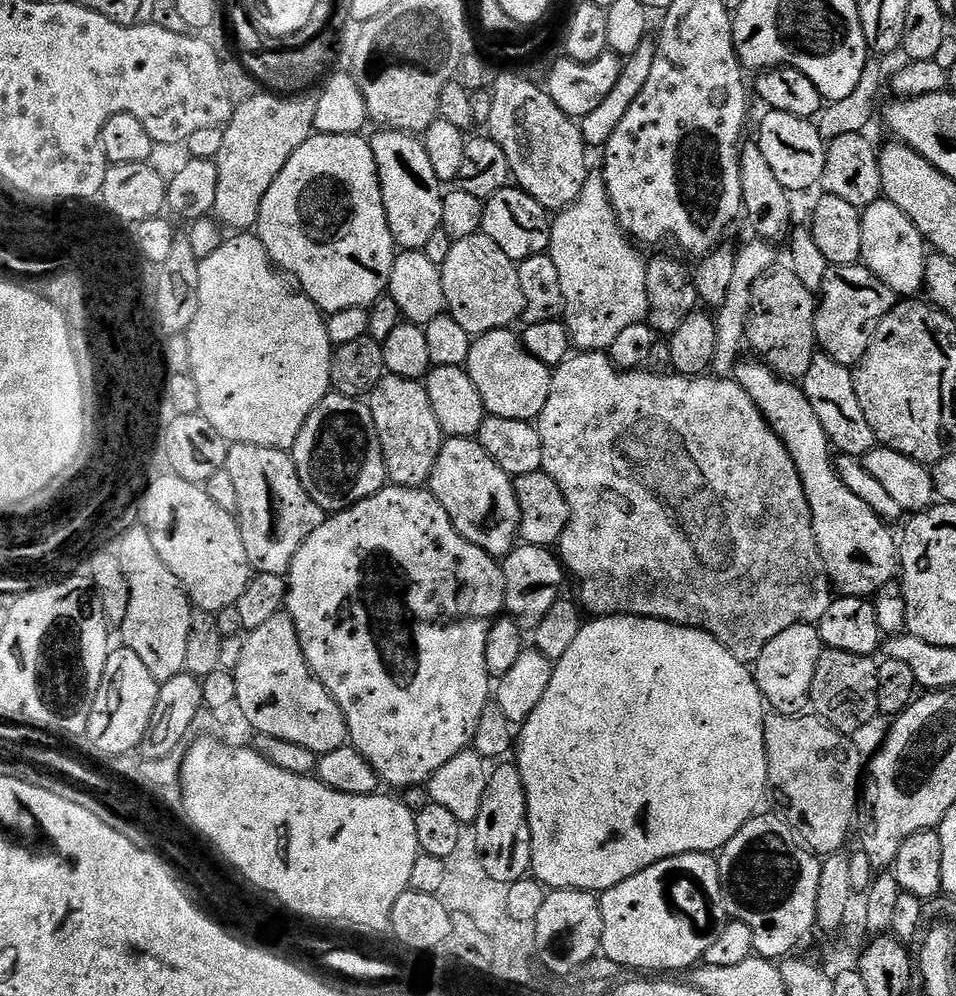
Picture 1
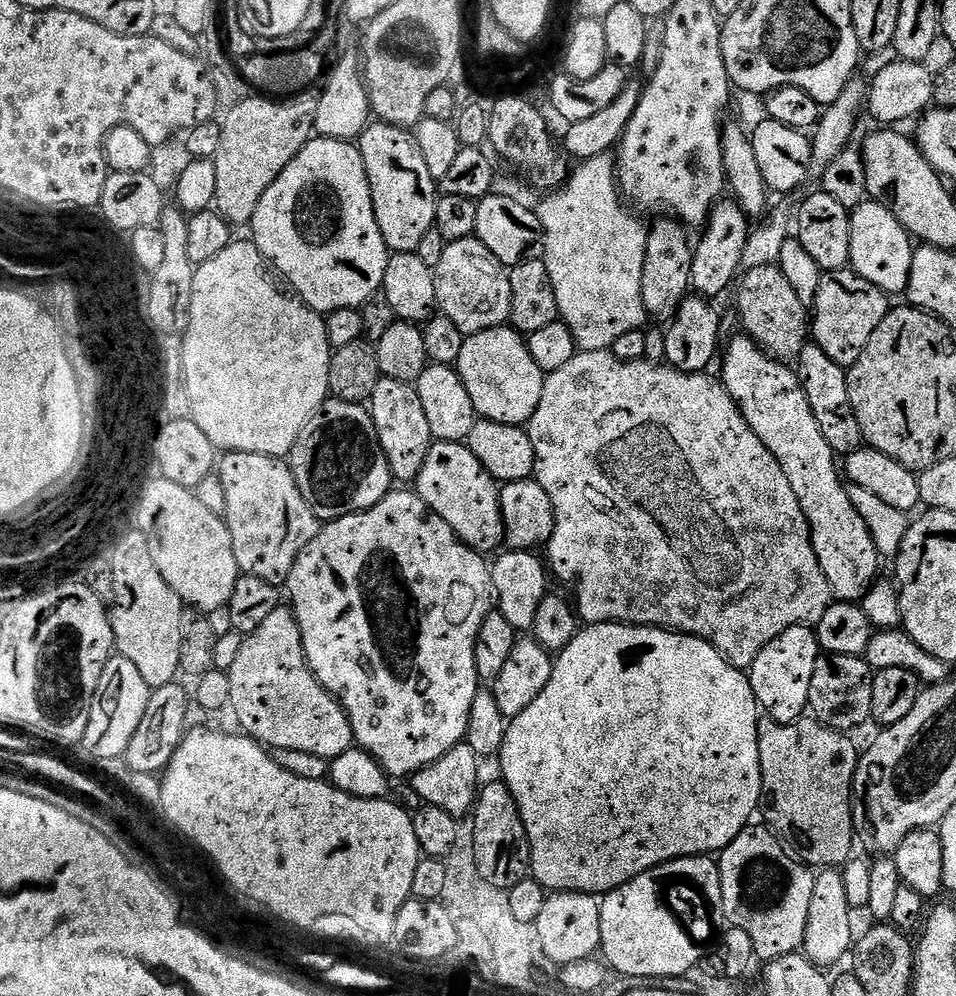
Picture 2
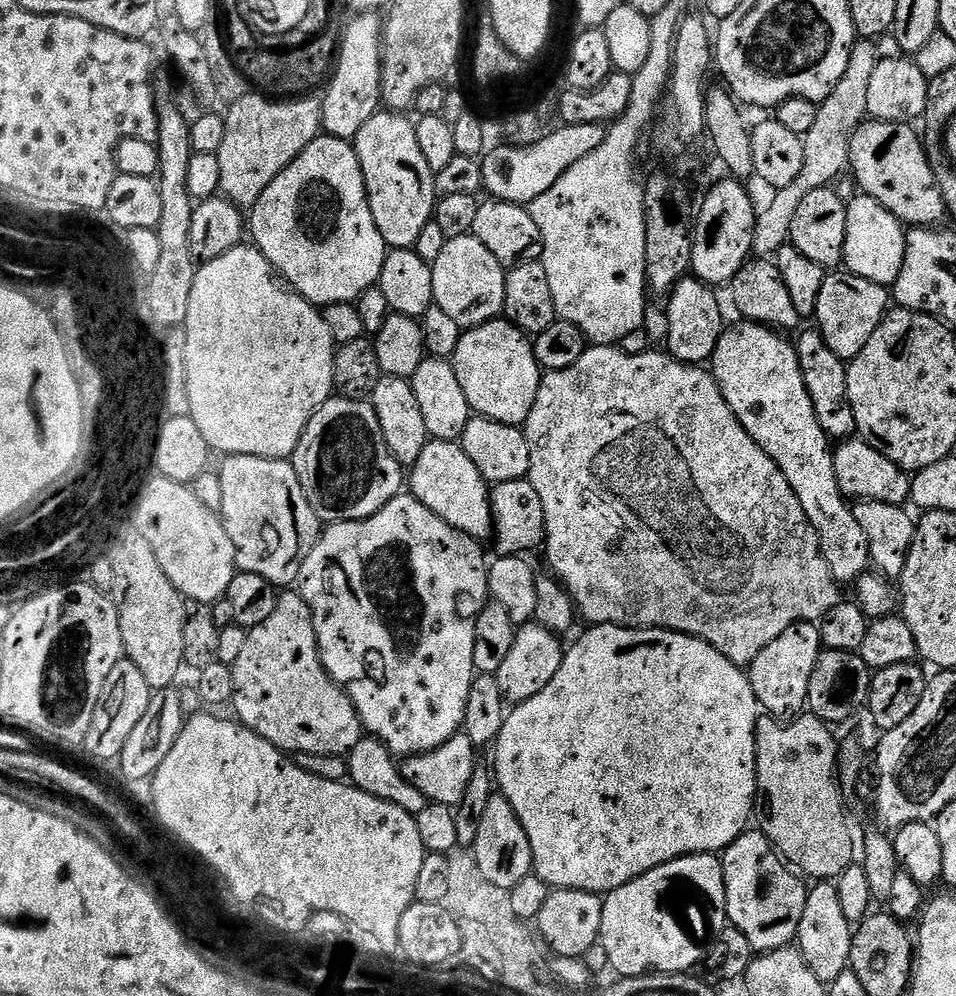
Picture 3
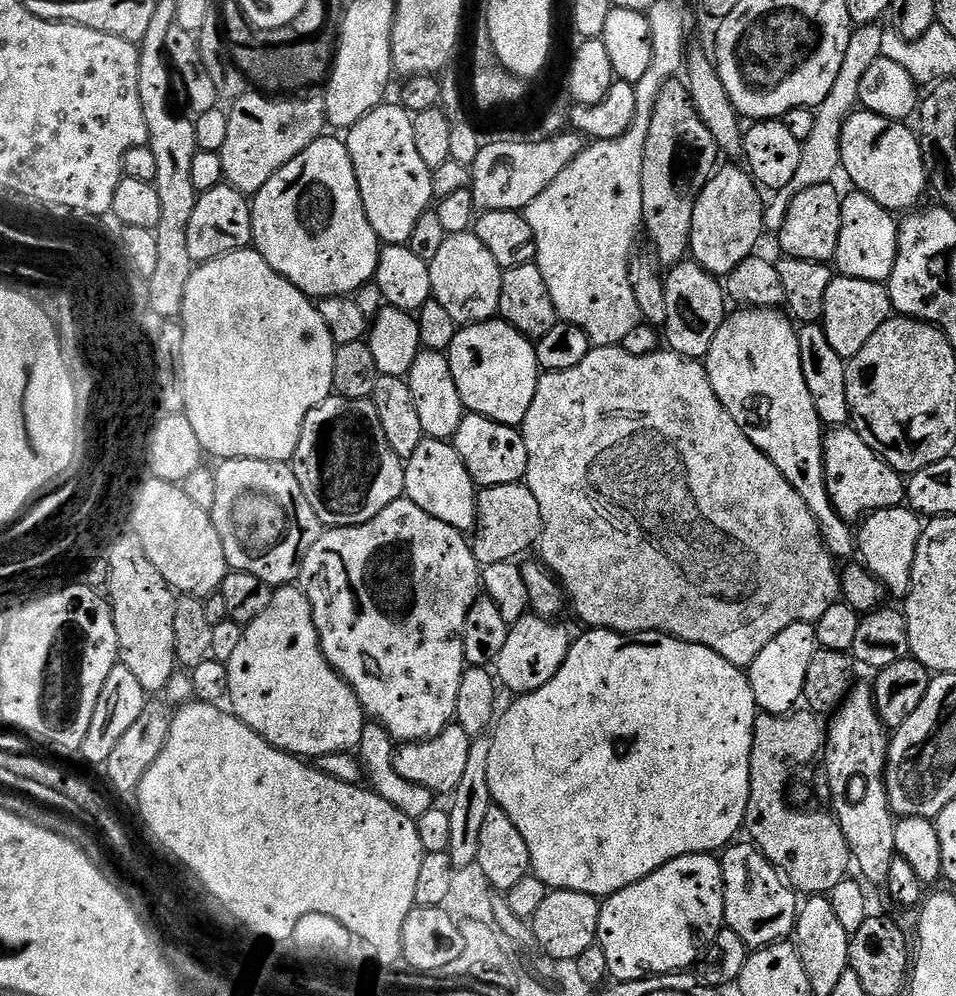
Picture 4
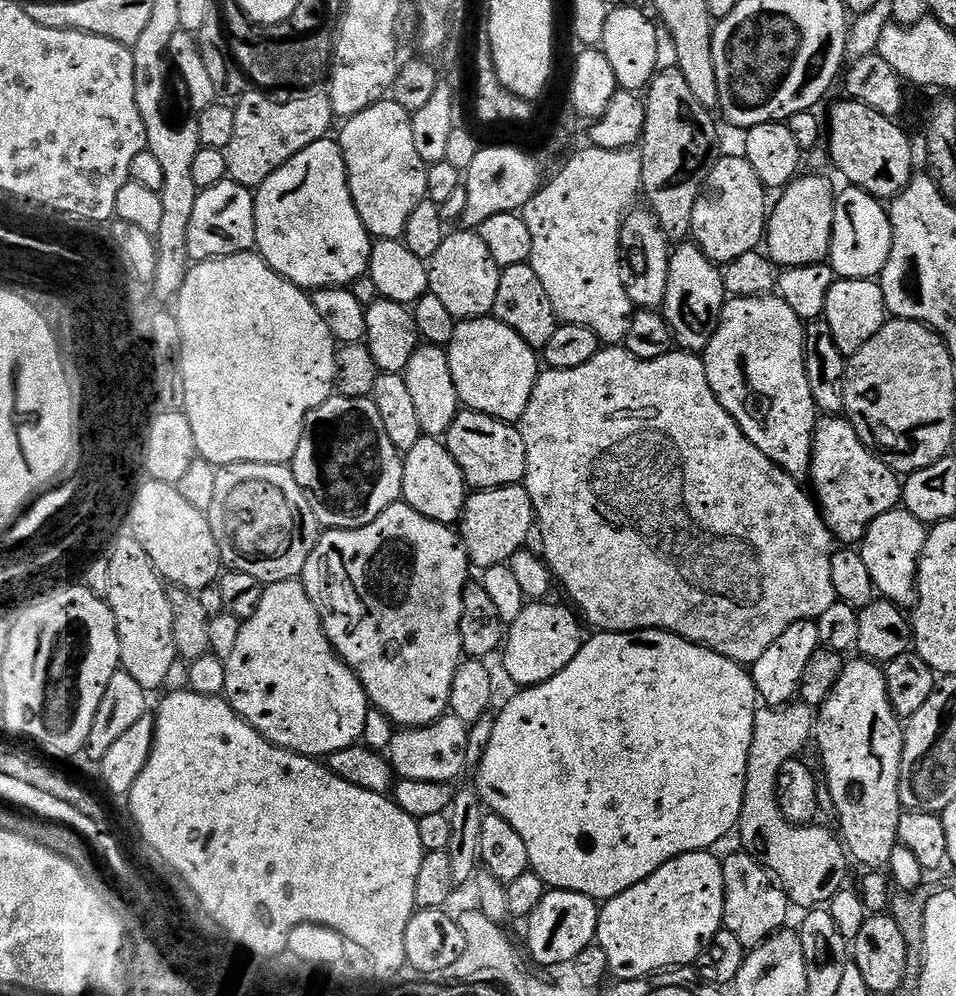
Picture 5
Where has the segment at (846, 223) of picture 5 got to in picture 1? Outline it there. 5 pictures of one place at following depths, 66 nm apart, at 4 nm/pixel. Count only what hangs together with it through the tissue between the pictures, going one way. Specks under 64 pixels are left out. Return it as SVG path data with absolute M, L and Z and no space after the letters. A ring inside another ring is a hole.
M883 198L876 200L860 213L862 222L862 248L860 258L863 267L900 298L912 298L916 291L924 288L924 266L926 263L926 241L914 224L894 206L894 202Z

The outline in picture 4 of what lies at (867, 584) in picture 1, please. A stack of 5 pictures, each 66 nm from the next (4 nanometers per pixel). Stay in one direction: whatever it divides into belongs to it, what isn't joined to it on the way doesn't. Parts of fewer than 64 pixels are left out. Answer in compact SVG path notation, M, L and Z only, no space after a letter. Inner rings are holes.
M744 308L733 314L725 315L718 334L714 334L714 342L710 342L708 355L702 363L710 378L710 386L714 386L714 394L718 394L718 402L730 410L730 418L742 426L742 434L782 470L786 482L802 494L802 502L810 506L810 514L820 523L820 533L824 545L833 558L848 556L857 551L854 528L849 521L836 513L824 477L824 437L825 425L818 418L818 410L814 410L814 398L810 398L810 389L806 386L806 378L802 378L802 354L798 350L798 328L783 311L774 308Z

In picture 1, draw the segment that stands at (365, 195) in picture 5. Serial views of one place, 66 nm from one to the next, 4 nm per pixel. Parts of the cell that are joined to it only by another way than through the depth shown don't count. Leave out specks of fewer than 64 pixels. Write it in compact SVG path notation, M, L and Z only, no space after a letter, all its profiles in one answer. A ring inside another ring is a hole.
M380 130L377 133L376 137L371 137L370 143L392 241L397 249L419 252L424 249L426 242L430 242L434 233L441 231L442 181L434 174L430 158L426 158L423 139L407 132Z

